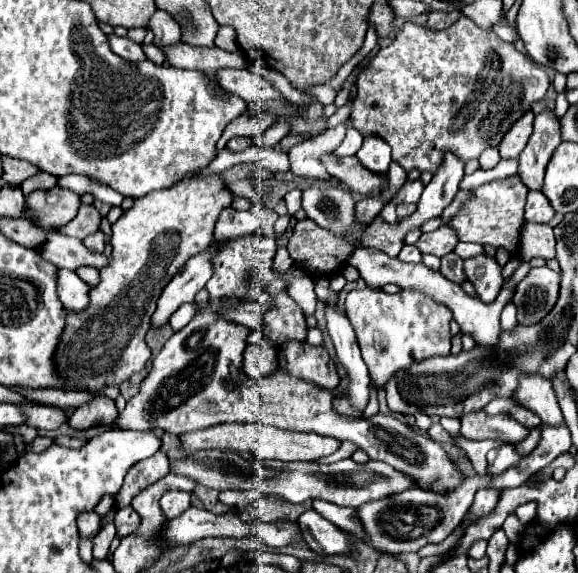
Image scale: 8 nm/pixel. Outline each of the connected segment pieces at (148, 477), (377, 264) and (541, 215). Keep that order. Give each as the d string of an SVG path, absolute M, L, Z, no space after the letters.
M162 449L156 451L156 453L154 453L152 457L148 457L148 459L142 459L142 461L138 461L138 463L134 463L134 465L128 469L128 473L126 473L126 477L124 477L124 485L122 485L122 489L118 491L118 495L116 495L116 505L118 505L118 507L130 505L132 497L134 497L138 491L142 491L144 487L148 487L148 485L152 485L154 481L162 479L168 471L170 471L170 467L168 467L168 457L166 457L166 453L164 453Z
M360 241L356 243L356 249L354 249L354 255L350 257L350 265L354 265L362 279L368 283L368 287L372 289L382 289L386 283L394 283L398 285L400 289L414 289L414 291L421 291L431 296L435 301L441 302L454 313L454 319L456 323L460 325L460 331L462 333L468 333L474 337L476 343L496 343L498 341L498 331L500 331L500 311L502 307L512 299L512 293L518 283L526 277L529 273L531 266L528 262L523 261L521 266L506 279L500 289L500 295L496 297L494 303L486 305L482 301L478 301L476 297L470 297L462 291L462 287L450 279L446 279L440 271L434 271L427 268L425 265L416 265L416 263L402 263L400 259L392 259L388 255L384 255L382 251L362 251L360 247Z
M528 191L526 219L534 223L548 223L554 217L554 209L542 191Z

